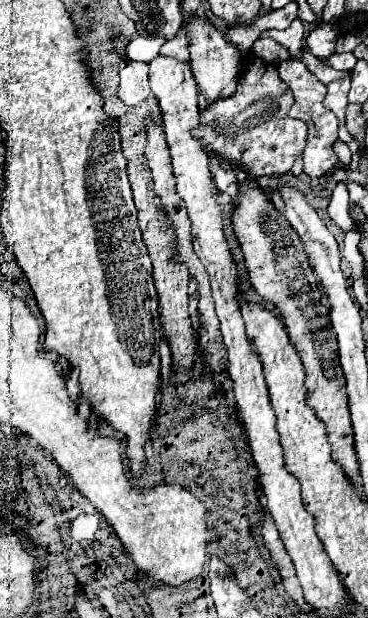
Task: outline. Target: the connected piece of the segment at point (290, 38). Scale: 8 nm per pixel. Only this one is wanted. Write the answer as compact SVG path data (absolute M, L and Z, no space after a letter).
M295 19L287 29L283 31L271 31L269 33L271 39L275 39L279 45L283 45L293 57L301 57L303 53L303 35L305 35L305 29L303 29L303 23L299 19Z

